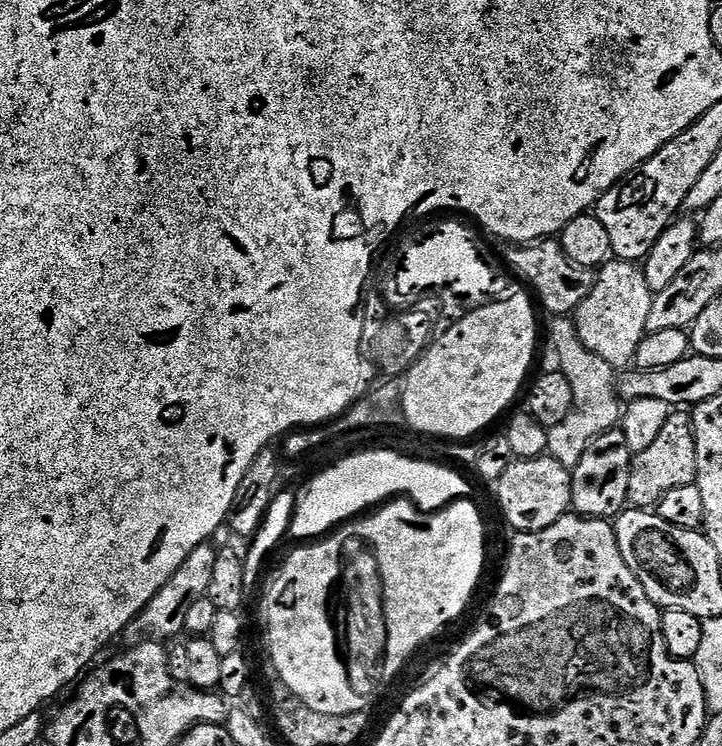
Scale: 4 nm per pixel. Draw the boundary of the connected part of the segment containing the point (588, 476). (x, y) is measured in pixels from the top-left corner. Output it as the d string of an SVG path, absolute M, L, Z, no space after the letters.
M617 426L598 434L586 446L572 474L571 511L578 516L589 516L595 520L611 521L625 511L628 504L630 470L634 453L626 446L623 427Z

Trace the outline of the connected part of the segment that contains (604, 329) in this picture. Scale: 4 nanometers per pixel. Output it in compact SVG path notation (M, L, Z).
M613 259L601 265L595 286L574 313L576 336L587 350L606 360L615 370L627 369L634 361L638 346L644 339L646 321L650 313L654 294L646 286L643 271L631 261Z

